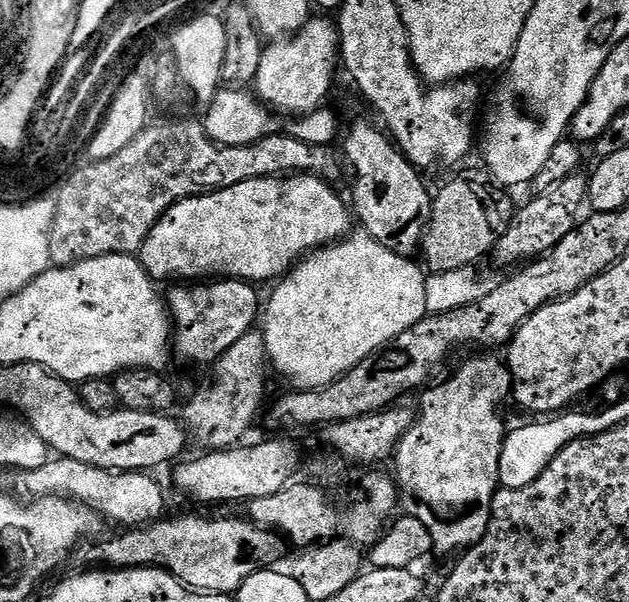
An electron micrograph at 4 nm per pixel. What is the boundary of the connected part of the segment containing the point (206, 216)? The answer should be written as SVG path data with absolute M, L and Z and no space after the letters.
M303 171L298 175L258 177L245 183L237 183L228 189L204 193L201 197L186 197L184 201L171 205L169 211L161 215L153 231L149 231L137 254L139 262L143 264L143 270L159 283L169 280L170 277L274 282L290 273L304 255L348 236L352 228L351 221L353 225L352 214L345 201L343 206L342 199L331 189L334 188L328 182Z

